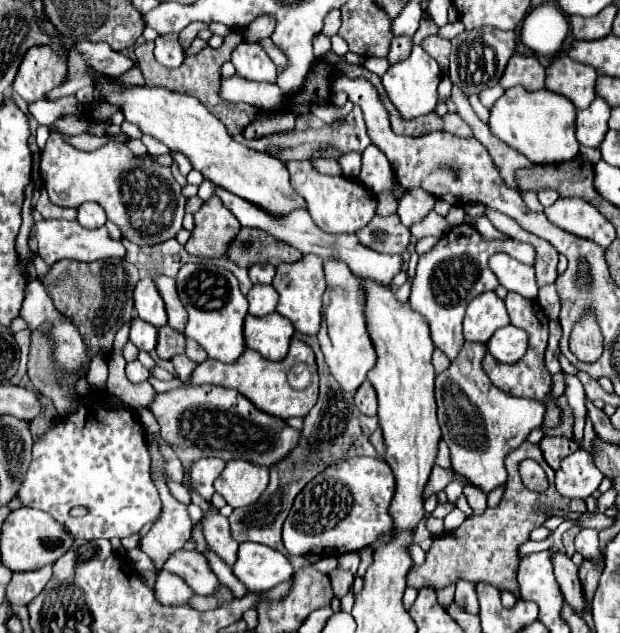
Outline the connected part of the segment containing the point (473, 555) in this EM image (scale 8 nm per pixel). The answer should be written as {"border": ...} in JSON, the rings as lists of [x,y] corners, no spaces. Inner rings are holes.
{"border":[[[523,442],[523,446],[519,446],[517,450],[513,450],[507,456],[507,472],[509,472],[509,480],[505,486],[505,496],[501,500],[501,504],[495,510],[485,510],[481,516],[471,516],[467,518],[457,530],[447,532],[445,536],[433,540],[431,550],[425,556],[425,562],[421,566],[411,566],[409,574],[407,574],[407,586],[413,588],[423,588],[423,586],[431,586],[431,588],[443,588],[451,582],[461,580],[469,580],[469,582],[489,582],[493,586],[497,586],[499,590],[507,590],[511,592],[515,598],[519,596],[519,584],[517,584],[517,566],[519,566],[519,558],[517,558],[517,546],[523,544],[525,540],[529,540],[529,532],[537,526],[541,526],[547,520],[547,514],[539,514],[537,508],[541,510],[551,510],[551,508],[571,508],[571,510],[587,510],[583,500],[569,500],[563,498],[557,488],[555,488],[555,472],[549,468],[549,464],[543,460],[543,454],[539,450],[537,444],[531,442]],[[531,458],[537,461],[543,470],[547,472],[549,478],[549,488],[547,492],[539,494],[539,492],[531,492],[523,486],[521,478],[519,478],[519,462]]]}

